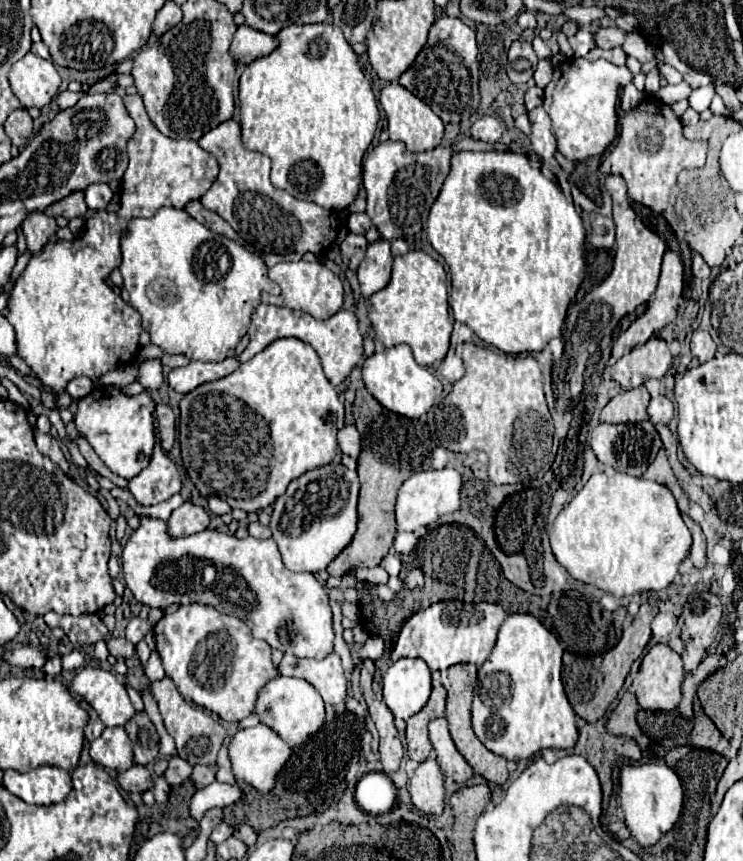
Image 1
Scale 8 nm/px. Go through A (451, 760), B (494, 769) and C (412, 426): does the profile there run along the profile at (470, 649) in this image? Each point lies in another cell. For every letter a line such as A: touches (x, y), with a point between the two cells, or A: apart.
A: apart
B: touches (449, 667)
C: apart

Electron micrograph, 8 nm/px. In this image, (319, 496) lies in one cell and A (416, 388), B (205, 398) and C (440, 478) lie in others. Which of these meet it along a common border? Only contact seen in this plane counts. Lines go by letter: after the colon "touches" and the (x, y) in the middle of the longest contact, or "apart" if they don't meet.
A: apart
B: touches (297, 477)
C: apart

